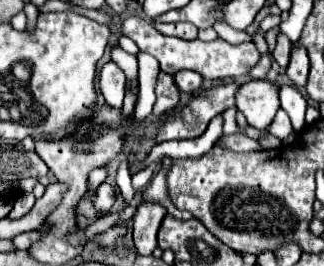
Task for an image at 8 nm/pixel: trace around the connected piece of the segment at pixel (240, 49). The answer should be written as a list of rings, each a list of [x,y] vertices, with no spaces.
[[[127,17],[123,21],[121,31],[123,31],[125,37],[135,41],[135,45],[141,51],[153,55],[159,61],[161,71],[165,71],[169,75],[175,75],[181,69],[191,69],[191,71],[197,71],[205,79],[229,79],[229,77],[235,79],[235,77],[247,75],[247,71],[259,61],[259,51],[257,51],[257,47],[253,43],[229,45],[223,39],[217,39],[217,41],[211,41],[211,43],[203,43],[199,39],[185,41],[185,39],[179,39],[179,37],[167,37],[167,35],[159,33],[153,27],[153,23],[147,23],[141,17]]]

